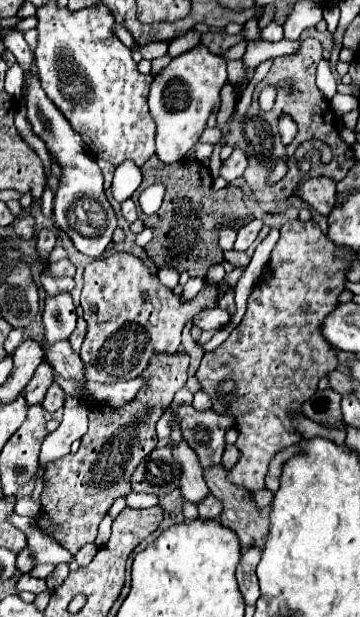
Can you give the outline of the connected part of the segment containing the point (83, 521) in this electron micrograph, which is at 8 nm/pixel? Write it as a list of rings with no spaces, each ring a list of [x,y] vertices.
[[[176,353],[176,355],[156,355],[156,359],[152,359],[152,363],[146,367],[146,371],[142,373],[142,377],[148,381],[148,385],[144,389],[140,389],[140,393],[136,395],[136,399],[120,409],[108,407],[108,405],[96,405],[88,411],[88,431],[82,437],[80,449],[74,455],[64,455],[56,461],[50,461],[46,465],[46,475],[44,475],[44,493],[40,495],[40,503],[42,503],[42,515],[46,515],[52,523],[54,529],[48,531],[44,527],[40,527],[48,537],[52,537],[56,543],[60,543],[62,547],[66,547],[70,553],[76,553],[82,545],[86,543],[94,543],[96,539],[96,529],[100,525],[100,521],[104,519],[104,515],[108,513],[108,509],[112,507],[116,497],[126,497],[132,489],[130,489],[130,475],[134,473],[134,469],[138,467],[138,463],[156,447],[156,419],[160,419],[160,411],[164,411],[164,407],[168,407],[174,399],[174,393],[186,383],[188,379],[188,355]]]

